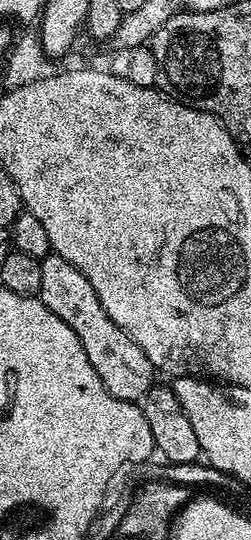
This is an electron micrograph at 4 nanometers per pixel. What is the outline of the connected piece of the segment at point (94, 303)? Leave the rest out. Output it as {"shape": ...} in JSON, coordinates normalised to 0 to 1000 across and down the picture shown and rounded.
{"shape":[[[211,467],[163,481],[159,493],[167,531],[151,548],[163,561],[215,576],[215,583],[231,583],[231,591],[247,591],[247,598],[295,613],[295,620],[311,620],[311,635],[327,635],[343,665],[359,665],[359,680],[390,687],[406,717],[422,717],[454,739],[570,744],[614,711],[614,685],[598,665],[582,665],[582,650],[566,650],[566,643],[550,643],[550,635],[534,635],[534,628],[518,628],[518,620],[502,620],[502,613],[454,598],[327,502]]]}

